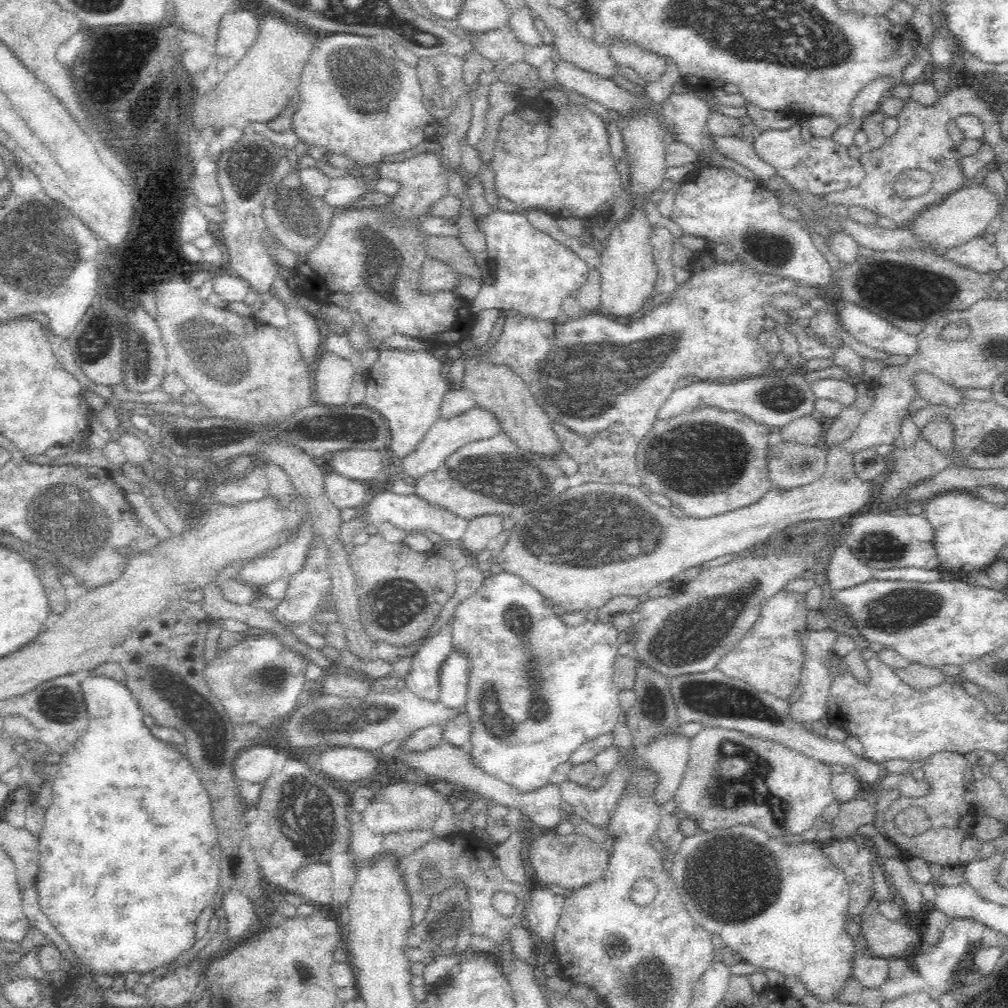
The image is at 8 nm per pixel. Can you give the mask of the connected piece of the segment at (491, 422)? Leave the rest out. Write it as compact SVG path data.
M474 408L472 412L468 414L460 414L458 418L450 418L450 420L438 420L430 430L428 434L424 436L424 440L416 446L416 450L402 458L400 462L396 462L394 468L400 468L404 474L408 474L410 478L414 480L420 480L424 478L426 474L430 472L436 472L442 464L446 464L446 460L458 452L462 446L470 444L470 442L478 442L478 440L488 440L488 438L494 438L496 434L500 432L500 426L496 424L496 420L482 408Z

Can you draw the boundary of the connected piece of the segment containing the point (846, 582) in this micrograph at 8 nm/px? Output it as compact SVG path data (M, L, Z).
M840 544L838 548L834 548L830 552L826 580L828 580L828 588L832 588L834 592L840 592L840 590L846 590L846 588L856 588L856 586L868 584L874 578L872 578L870 566L860 562L850 552L848 546Z

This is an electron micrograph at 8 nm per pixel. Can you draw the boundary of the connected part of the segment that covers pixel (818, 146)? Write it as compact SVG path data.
M794 124L788 130L768 130L760 134L752 146L756 148L758 156L772 164L776 172L786 178L794 188L798 190L808 190L810 194L834 194L838 190L850 190L858 186L864 176L864 164L860 160L854 160L848 154L848 148L838 144L832 138L822 138L822 136L812 136L808 142L802 140L802 124Z

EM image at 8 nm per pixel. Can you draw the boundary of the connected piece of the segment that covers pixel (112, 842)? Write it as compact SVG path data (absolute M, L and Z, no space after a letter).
M90 674L80 682L80 692L86 702L90 726L86 734L62 756L62 762L56 772L56 780L52 782L52 806L46 810L44 828L40 834L40 872L36 880L36 890L40 896L40 906L46 912L52 928L62 936L62 940L70 946L74 954L74 968L80 974L146 974L164 964L176 962L176 958L192 948L196 942L196 920L198 916L214 902L220 892L220 834L212 816L212 802L208 792L202 788L202 780L198 772L192 768L190 760L178 754L172 744L162 742L152 734L150 728L144 726L144 712L132 698L130 690L124 682L114 678L102 678Z

